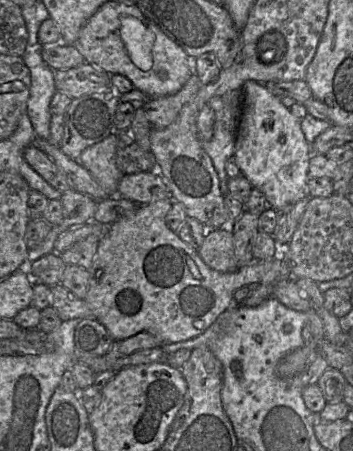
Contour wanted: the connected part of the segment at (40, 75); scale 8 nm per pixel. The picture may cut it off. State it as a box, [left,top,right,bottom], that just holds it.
[23,44,57,140]

